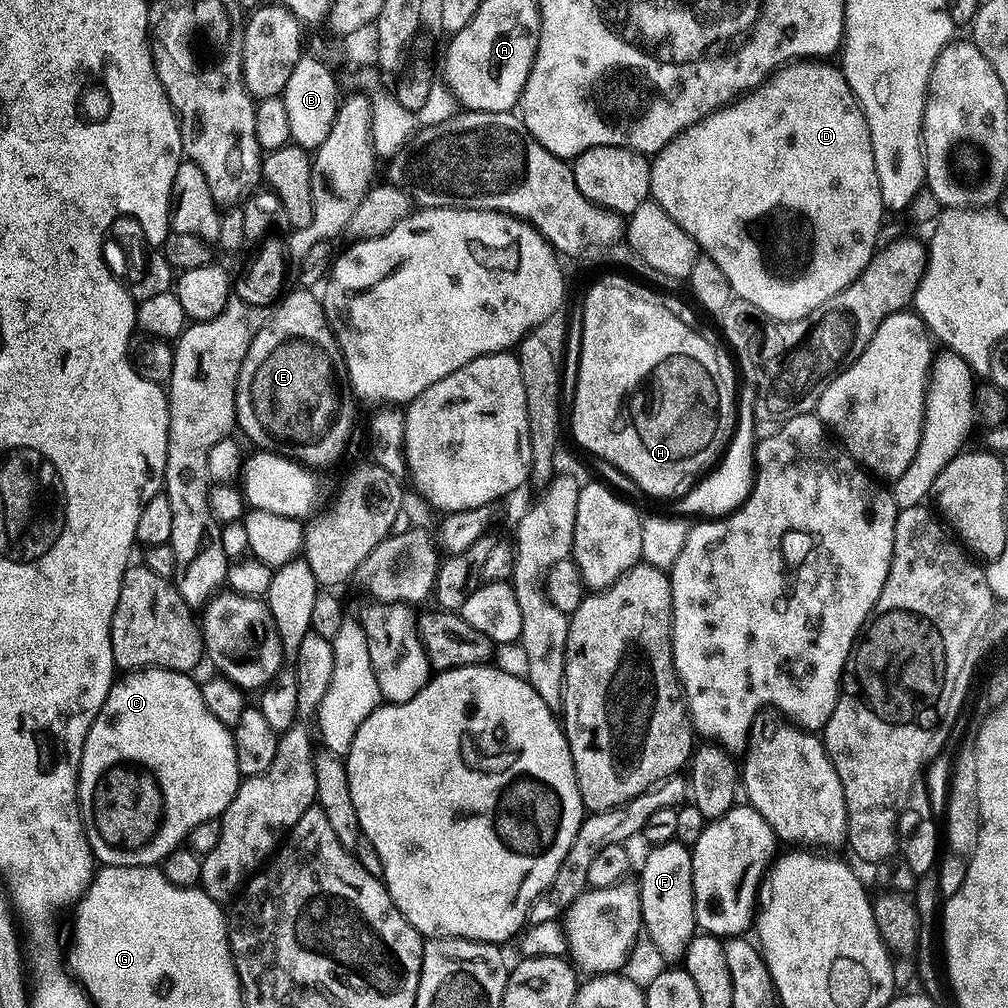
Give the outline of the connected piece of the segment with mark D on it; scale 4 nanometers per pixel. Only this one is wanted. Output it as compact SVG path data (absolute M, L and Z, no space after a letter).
M828 62L789 63L774 72L760 87L753 88L729 106L692 124L663 150L655 153L651 166L651 199L662 206L662 210L666 210L666 214L670 214L670 218L674 218L674 222L678 222L678 226L690 234L690 238L694 238L700 252L711 258L722 274L726 274L726 282L730 282L733 297L750 302L750 306L758 306L758 310L771 320L797 320L818 310L818 306L857 280L878 251L876 239L880 236L880 223L886 217L886 209L882 202L882 186L878 186L870 130L864 111L850 90L843 71L839 67L831 68Z

